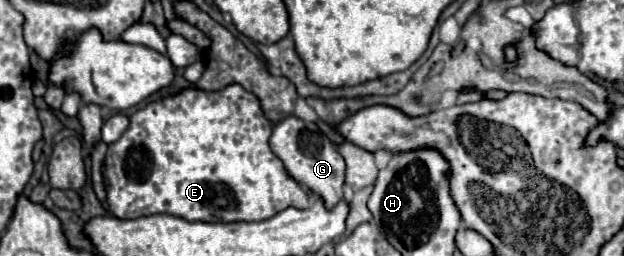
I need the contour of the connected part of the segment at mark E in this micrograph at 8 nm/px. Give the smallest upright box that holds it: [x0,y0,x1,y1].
[102,84,312,222]

